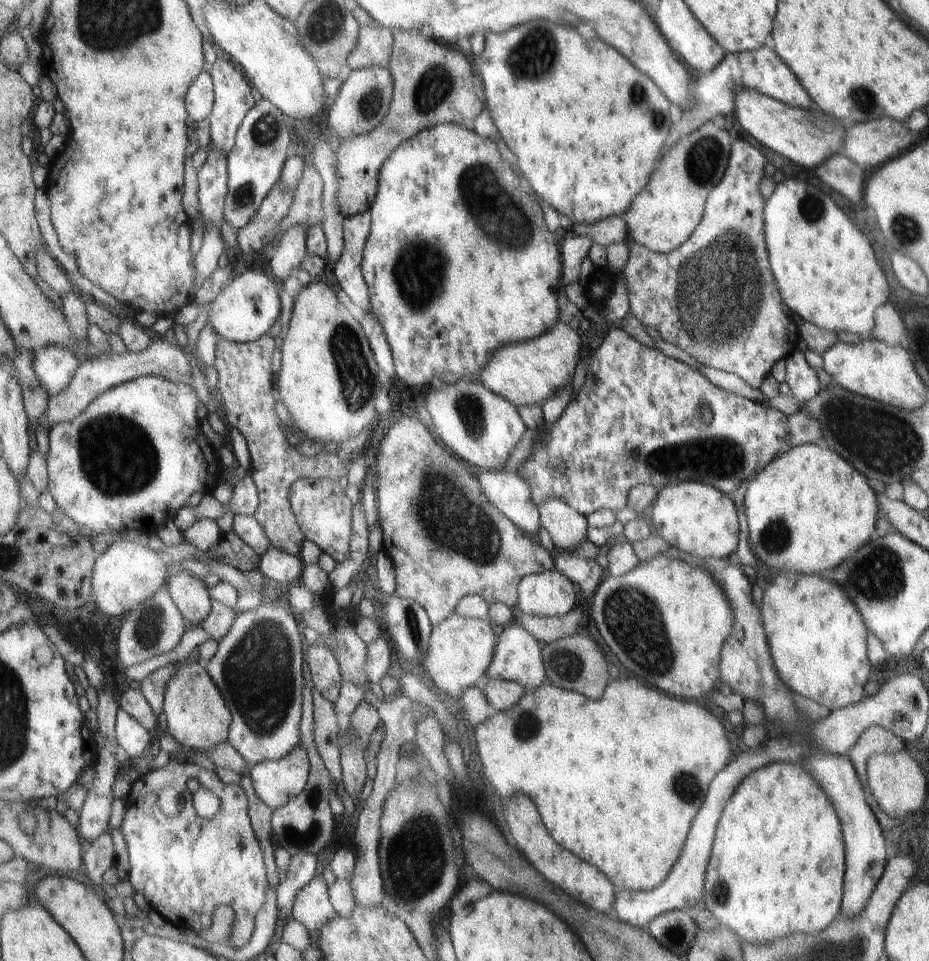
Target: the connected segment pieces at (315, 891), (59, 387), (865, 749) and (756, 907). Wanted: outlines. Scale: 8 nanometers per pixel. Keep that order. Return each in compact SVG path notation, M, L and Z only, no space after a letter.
M324 878L312 880L298 892L294 917L311 931L318 932L322 926L330 924L336 914L336 907L330 900L330 886Z
M50 346L37 352L34 370L48 394L56 396L70 388L83 359L66 346Z
M870 726L864 730L858 738L858 742L850 748L847 757L852 766L856 768L859 783L867 786L865 762L874 754L886 754L900 752L906 748L906 743L885 728Z
M775 762L753 770L726 803L706 867L702 906L750 944L790 934L814 936L824 932L840 913L844 875L844 838L830 798L803 764Z

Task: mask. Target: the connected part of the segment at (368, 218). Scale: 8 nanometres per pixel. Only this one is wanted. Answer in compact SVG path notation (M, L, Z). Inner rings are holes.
M372 211L346 217L346 250L336 261L335 274L350 298L368 314L375 314L371 288L364 274L365 250L374 224Z

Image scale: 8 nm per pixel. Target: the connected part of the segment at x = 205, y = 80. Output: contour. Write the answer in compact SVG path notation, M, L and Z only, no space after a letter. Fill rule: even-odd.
M210 68L194 82L187 96L189 114L196 122L201 122L212 116L216 106L215 82Z

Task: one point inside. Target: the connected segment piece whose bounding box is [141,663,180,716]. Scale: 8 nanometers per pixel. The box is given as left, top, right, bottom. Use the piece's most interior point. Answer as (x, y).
(155, 686)

